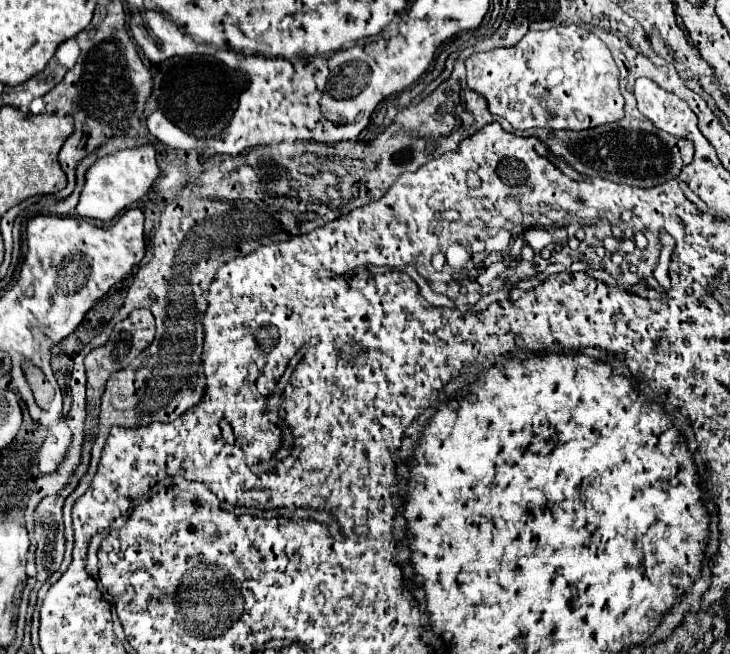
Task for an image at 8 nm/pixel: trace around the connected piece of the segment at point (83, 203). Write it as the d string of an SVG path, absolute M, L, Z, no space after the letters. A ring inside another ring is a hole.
M150 143L132 147L132 149L118 149L110 155L104 155L102 159L98 159L86 169L86 183L80 193L76 213L80 217L110 221L120 211L124 211L134 201L138 201L150 189L156 177L158 177L158 167L154 157L154 147Z

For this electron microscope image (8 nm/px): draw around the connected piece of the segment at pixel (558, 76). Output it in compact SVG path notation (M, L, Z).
M578 25L554 27L548 31L530 31L520 43L508 49L474 53L466 59L468 87L484 95L490 113L504 117L514 129L550 127L550 129L588 129L622 119L624 99L618 89L618 67L608 47L588 29Z

